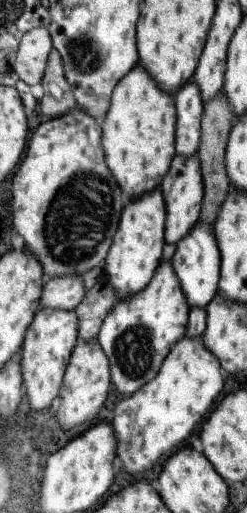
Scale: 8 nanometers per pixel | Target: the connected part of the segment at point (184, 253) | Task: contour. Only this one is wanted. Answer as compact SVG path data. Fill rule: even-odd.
M198 221L192 229L175 243L175 250L170 260L172 269L177 275L179 286L187 301L188 308L204 308L217 293L219 280L220 254L213 234L212 226Z

